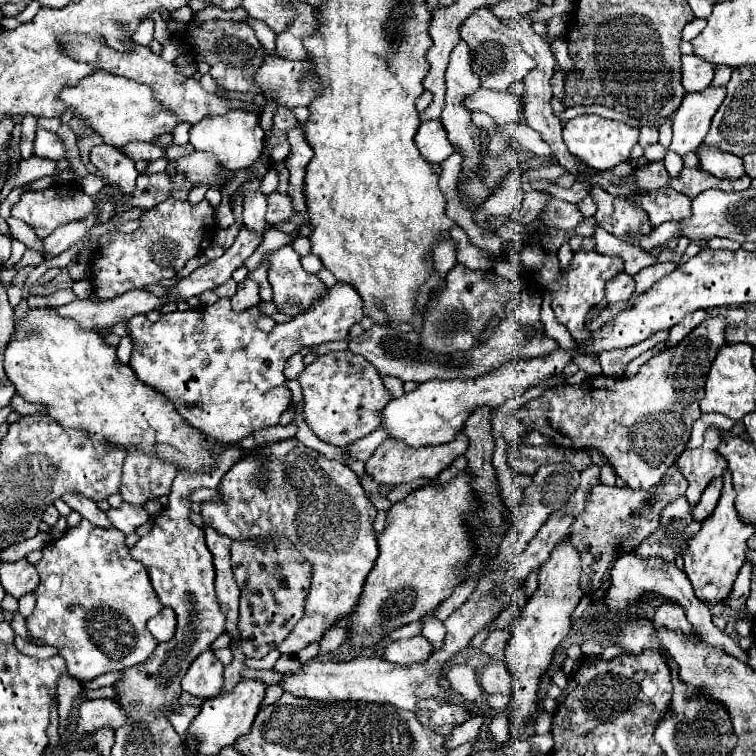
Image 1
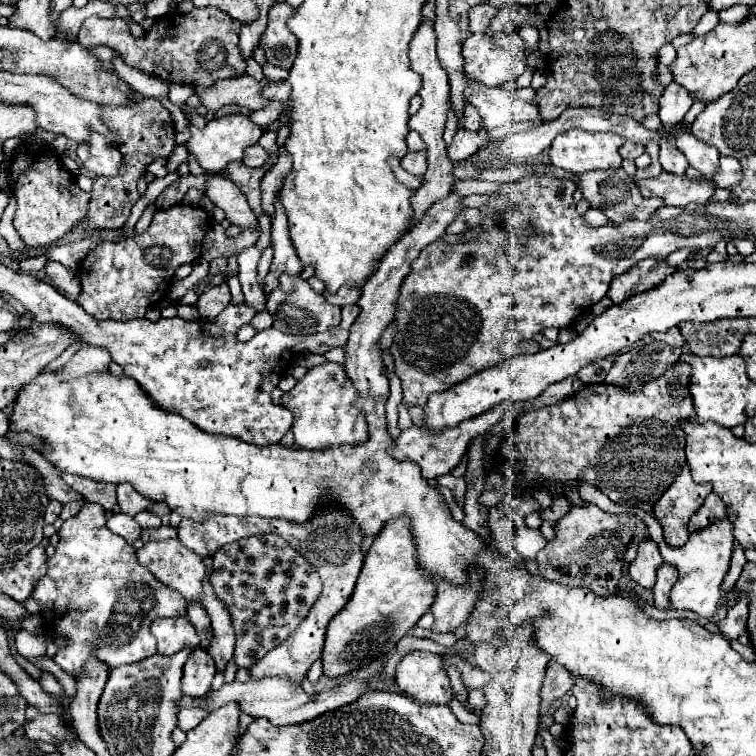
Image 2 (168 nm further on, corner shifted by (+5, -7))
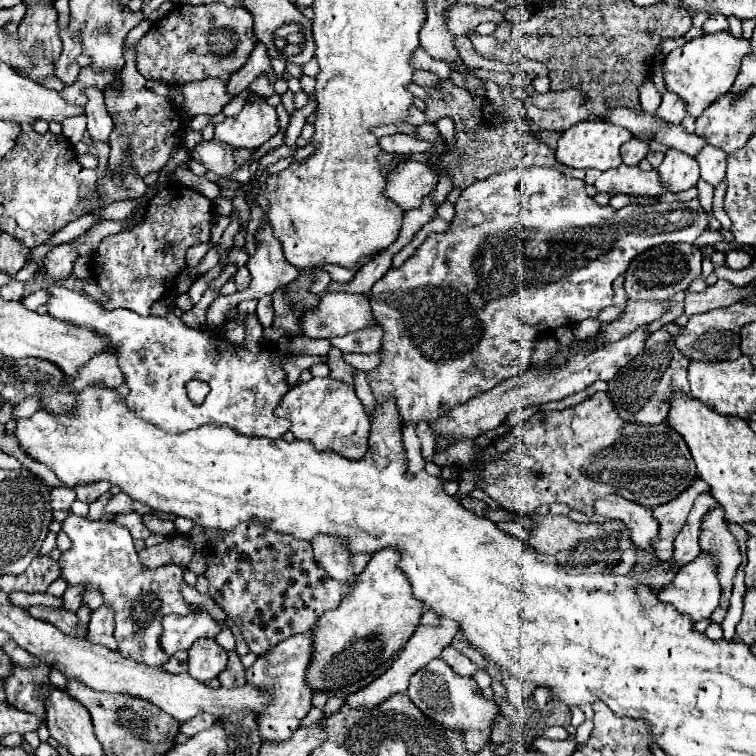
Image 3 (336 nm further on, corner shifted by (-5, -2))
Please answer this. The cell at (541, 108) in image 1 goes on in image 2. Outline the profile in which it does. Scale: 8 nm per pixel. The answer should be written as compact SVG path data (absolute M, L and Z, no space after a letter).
M616 169L616 171L590 171L590 173L582 173L578 177L580 177L578 189L592 203L592 207L602 209L612 223L622 223L626 219L646 221L646 219L650 219L650 215L660 205L664 205L660 199L644 199L640 195L640 191L636 189L636 185L632 183L632 177L624 169Z

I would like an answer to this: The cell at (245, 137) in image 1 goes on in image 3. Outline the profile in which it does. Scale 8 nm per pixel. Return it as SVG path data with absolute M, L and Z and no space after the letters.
M246 102L236 118L226 118L216 124L214 138L228 142L234 148L256 150L278 134L278 116L266 102Z

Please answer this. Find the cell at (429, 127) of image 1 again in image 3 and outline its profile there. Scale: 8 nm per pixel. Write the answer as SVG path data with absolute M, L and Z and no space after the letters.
M416 160L400 162L386 178L386 196L404 210L414 208L422 200L422 194L430 194L438 184L438 174L428 164Z

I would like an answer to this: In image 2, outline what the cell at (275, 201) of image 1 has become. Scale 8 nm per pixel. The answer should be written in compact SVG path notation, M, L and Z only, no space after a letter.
M270 153L270 159L266 163L266 167L258 167L258 169L250 169L242 163L228 163L228 171L218 171L216 175L226 175L226 179L232 179L240 191L244 191L244 197L248 199L252 211L256 215L262 213L262 205L260 205L260 179L262 175L276 163L274 153Z

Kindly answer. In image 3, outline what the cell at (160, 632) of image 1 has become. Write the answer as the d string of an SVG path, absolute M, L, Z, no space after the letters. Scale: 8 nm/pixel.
M208 612L190 616L170 614L162 620L162 646L168 656L188 650L198 638L214 638L220 632L218 622Z

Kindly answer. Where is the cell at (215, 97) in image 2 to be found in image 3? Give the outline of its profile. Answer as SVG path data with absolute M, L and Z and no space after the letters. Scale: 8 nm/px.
M206 78L200 82L190 82L180 86L184 104L190 110L190 114L220 114L222 108L232 100L232 96L226 90L226 82L220 78Z

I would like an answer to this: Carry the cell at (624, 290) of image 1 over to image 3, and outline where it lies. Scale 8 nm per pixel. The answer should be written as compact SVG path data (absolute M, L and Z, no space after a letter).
M662 244L646 250L624 274L624 290L630 300L644 300L644 298L672 298L676 292L688 288L690 280L700 274L702 254L698 258L698 246L694 244Z

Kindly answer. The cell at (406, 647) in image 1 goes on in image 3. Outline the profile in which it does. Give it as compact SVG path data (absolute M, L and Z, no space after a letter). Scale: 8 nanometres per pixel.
M442 658L430 660L422 670L414 672L408 686L410 700L432 720L442 722L450 728L460 728L466 734L466 750L480 750L488 742L490 726L494 716L498 714L498 706L492 700L484 700L480 696L474 678L458 676Z

